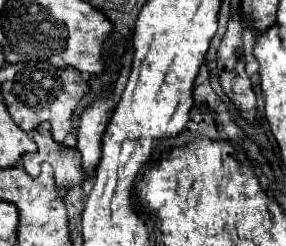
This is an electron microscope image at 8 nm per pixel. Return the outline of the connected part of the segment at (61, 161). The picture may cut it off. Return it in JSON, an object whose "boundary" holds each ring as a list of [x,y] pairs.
{"boundary":[[[32,131],[32,139],[38,145],[36,153],[28,153],[28,159],[40,159],[40,163],[48,161],[54,169],[54,181],[58,187],[68,189],[72,185],[80,185],[84,181],[82,175],[82,167],[80,167],[80,153],[76,149],[64,147],[56,141],[52,141],[52,137],[42,135],[40,131]]]}

